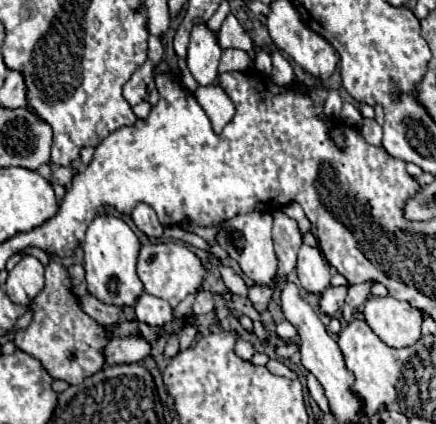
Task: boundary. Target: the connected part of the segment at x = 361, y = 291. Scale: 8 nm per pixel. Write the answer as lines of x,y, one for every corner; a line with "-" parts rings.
368,281
349,287
342,309
342,318
344,318
347,323
352,321
353,313
357,310
356,308
364,304
367,300
373,283
373,281

